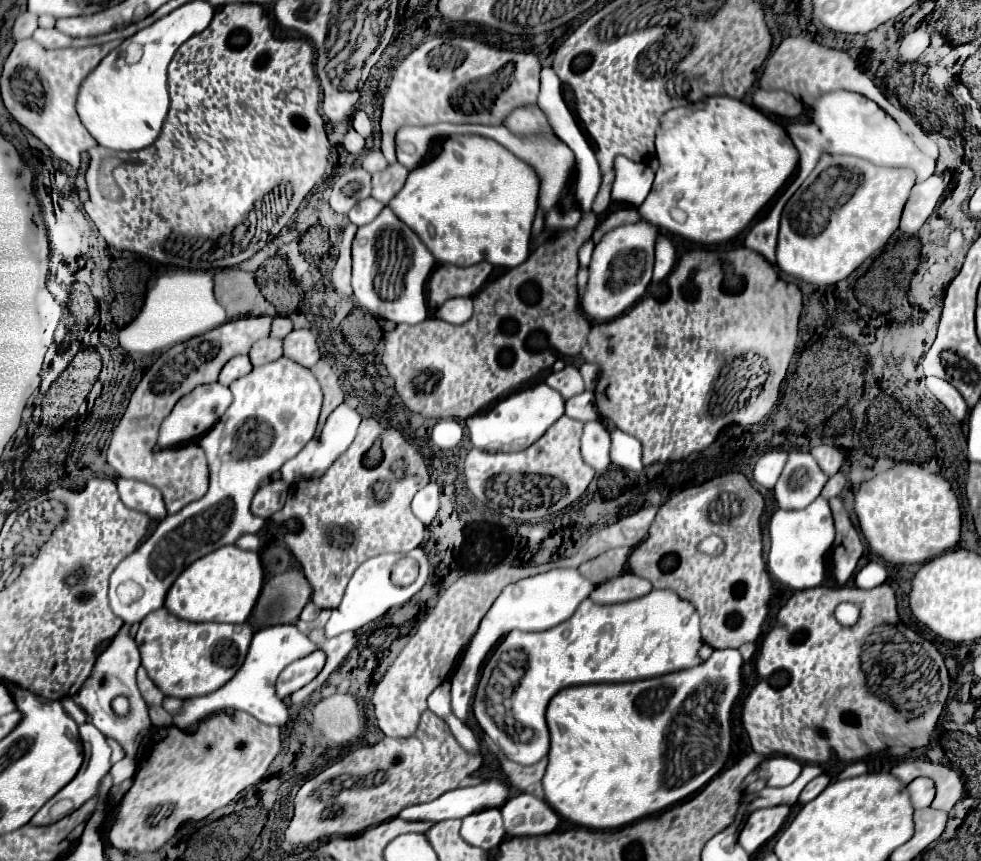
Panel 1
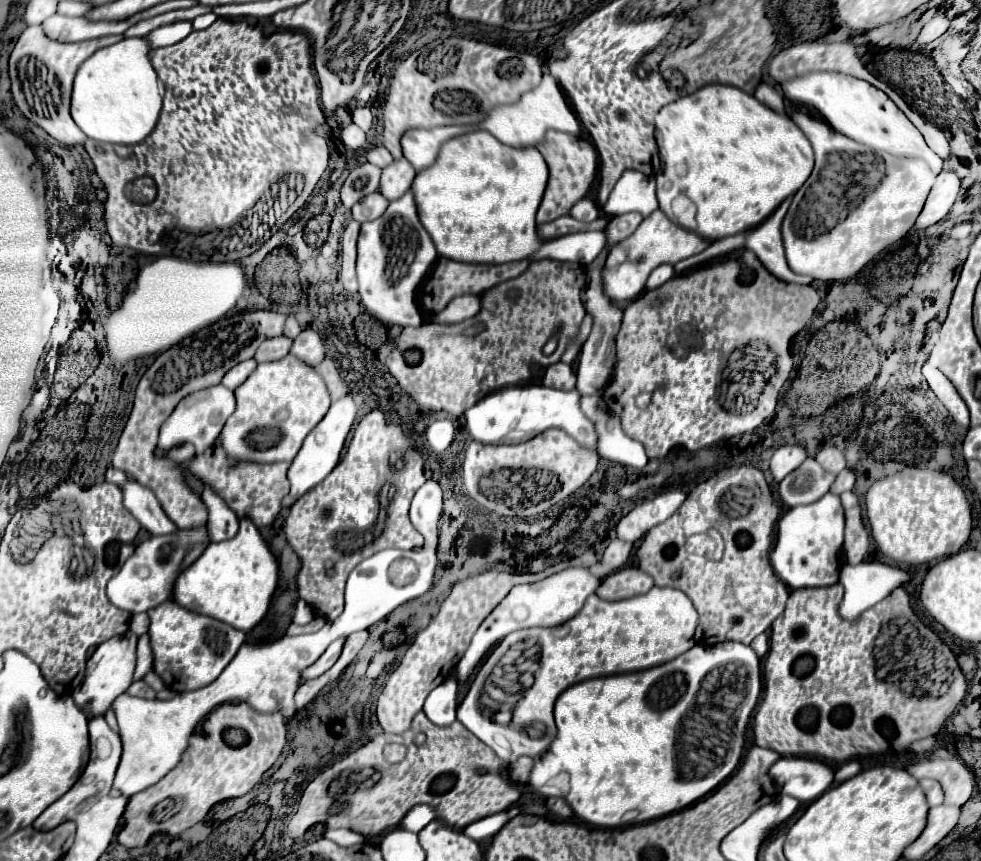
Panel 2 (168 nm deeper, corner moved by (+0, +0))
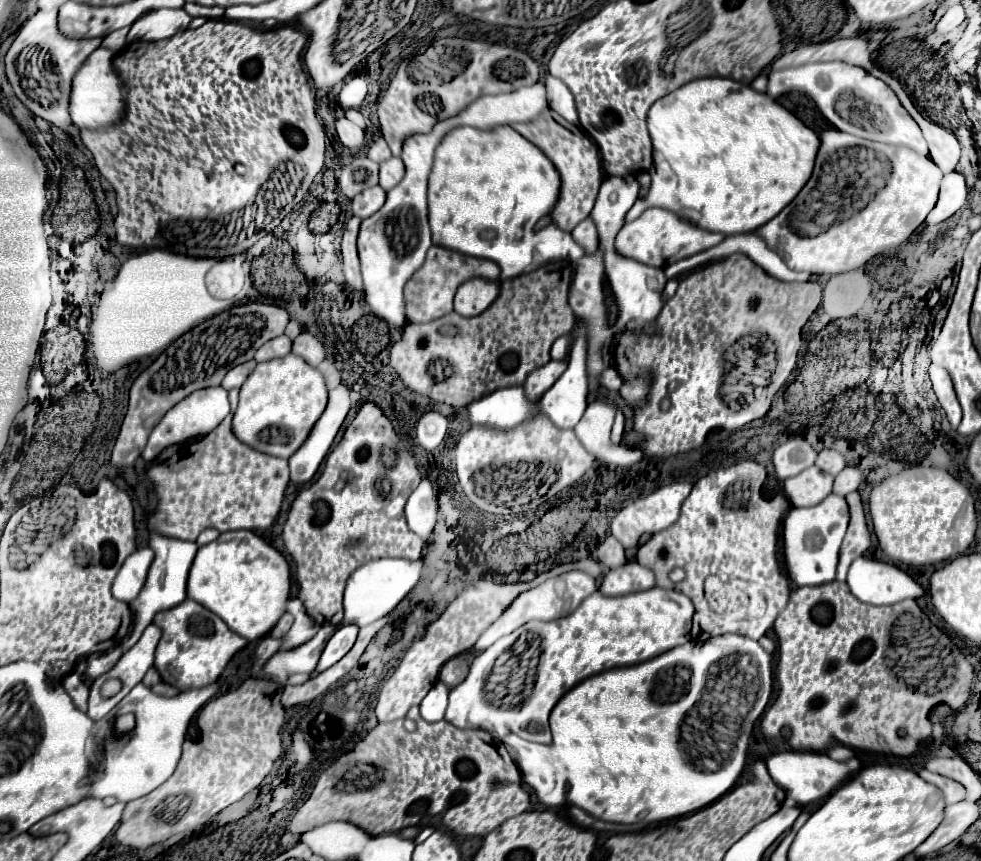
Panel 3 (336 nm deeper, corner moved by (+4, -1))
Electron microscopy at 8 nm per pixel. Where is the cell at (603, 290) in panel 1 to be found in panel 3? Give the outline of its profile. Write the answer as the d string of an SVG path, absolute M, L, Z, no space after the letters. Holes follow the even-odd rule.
M649 207L635 221L629 221L623 225L623 229L617 233L615 245L617 245L617 251L625 257L631 257L639 263L647 263L651 267L665 269L679 259L685 259L685 257L691 257L693 253L715 247L717 243L721 243L721 239L725 239L725 235L705 231L689 223L687 219L681 219L677 213L665 211L661 207Z

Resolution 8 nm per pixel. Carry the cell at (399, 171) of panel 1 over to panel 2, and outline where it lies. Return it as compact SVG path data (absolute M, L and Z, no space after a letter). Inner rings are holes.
M405 158L395 160L393 164L383 168L379 192L387 200L397 200L397 198L401 198L411 188L411 182L413 182L415 174L417 174L415 168Z

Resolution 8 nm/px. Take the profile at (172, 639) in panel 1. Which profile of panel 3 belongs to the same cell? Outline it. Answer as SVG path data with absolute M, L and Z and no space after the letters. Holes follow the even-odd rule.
M185 599L177 607L157 613L153 623L163 631L163 637L155 651L155 667L161 679L169 685L175 685L179 691L201 689L217 681L231 657L249 643L245 641L245 637L233 633L223 623L223 619L219 619L215 613L193 599Z

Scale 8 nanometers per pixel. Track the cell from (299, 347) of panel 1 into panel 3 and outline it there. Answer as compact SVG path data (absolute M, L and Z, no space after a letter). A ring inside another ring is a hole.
M303 331L293 341L293 353L299 355L299 357L303 357L311 367L317 367L325 359L325 347L323 347L323 343L315 335L311 335L307 331Z

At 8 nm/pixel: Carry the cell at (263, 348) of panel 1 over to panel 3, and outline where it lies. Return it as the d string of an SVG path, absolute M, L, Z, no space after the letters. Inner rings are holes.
M279 335L279 337L267 341L267 343L255 353L255 361L269 361L269 359L285 357L287 353L291 353L291 345L293 345L293 341L291 341L287 335Z

